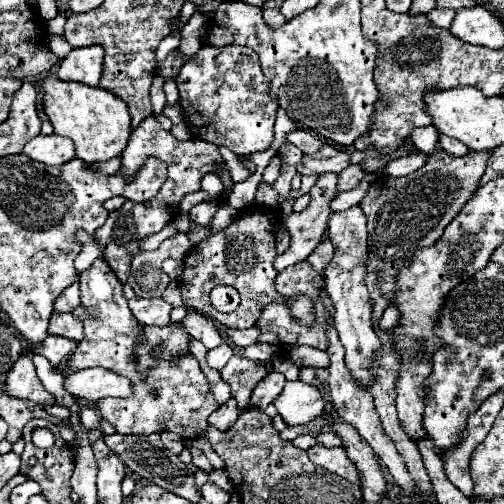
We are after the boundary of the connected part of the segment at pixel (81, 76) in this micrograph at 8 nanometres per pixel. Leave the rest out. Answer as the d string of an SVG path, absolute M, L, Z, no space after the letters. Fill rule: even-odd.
M100 45L78 47L72 49L58 67L58 77L62 81L78 81L90 87L98 87L98 79L102 73L104 49Z

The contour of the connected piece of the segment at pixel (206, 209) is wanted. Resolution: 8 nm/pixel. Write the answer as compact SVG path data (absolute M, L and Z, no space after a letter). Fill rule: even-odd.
M198 203L198 205L194 205L194 207L190 209L188 215L190 215L190 219L192 219L194 223L198 223L198 225L208 225L210 219L214 217L216 209L218 209L216 203Z

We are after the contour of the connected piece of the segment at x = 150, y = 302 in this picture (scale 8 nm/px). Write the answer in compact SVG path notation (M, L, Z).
M134 297L128 303L130 303L130 309L132 309L132 315L140 323L144 323L144 325L156 325L156 327L170 325L172 305L166 303L162 297L156 297L156 299Z

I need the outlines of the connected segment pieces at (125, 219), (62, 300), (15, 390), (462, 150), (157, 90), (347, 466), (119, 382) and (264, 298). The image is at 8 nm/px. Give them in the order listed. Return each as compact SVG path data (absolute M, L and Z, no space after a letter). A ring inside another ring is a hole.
M154 115L146 117L140 123L140 127L136 127L132 131L128 147L124 149L121 163L127 182L134 179L137 171L150 156L156 156L160 161L170 161L170 173L168 173L162 187L160 187L160 191L156 193L156 197L152 197L148 201L142 201L142 203L126 201L118 211L112 211L108 215L106 223L96 231L96 239L98 239L98 245L102 249L102 255L110 263L112 271L118 275L118 279L122 283L126 283L126 279L130 275L132 255L140 251L138 249L140 239L144 239L144 237L148 237L152 233L158 233L164 225L168 225L180 213L182 197L192 193L192 191L198 191L200 183L202 183L202 177L206 173L212 173L216 163L224 161L216 145L204 143L204 141L198 141L198 139L180 141L170 131L164 131Z
M74 281L70 287L66 287L60 297L54 303L54 309L60 313L72 313L74 307L80 305L80 289L78 289L78 281Z
M20 357L12 365L12 371L8 373L8 379L6 379L6 393L16 399L30 399L38 405L54 403L52 395L48 395L48 391L40 383L30 357Z
M440 135L440 141L438 141L438 143L440 143L440 147L442 147L444 151L448 151L448 153L452 153L452 155L456 155L456 157L470 153L468 147L464 147L464 143L460 143L460 141L456 141L456 139L448 137L448 135Z
M156 75L156 77L154 77L154 83L152 83L152 89L150 89L150 99L152 99L154 115L160 115L162 109L166 107L166 95L164 95L164 91L162 91L162 85L164 85L164 77Z
M314 445L312 449L308 449L308 455L312 459L312 463L326 467L330 473L336 473L344 479L348 479L350 483L358 485L358 471L354 467L354 463L346 457L346 451L342 447L334 447L328 449L324 445Z
M100 367L66 375L64 389L72 397L86 399L86 401L132 395L132 387L130 387L128 379L124 379L122 375L116 375L108 369L100 369Z
M252 210L248 215L239 215L224 231L204 239L184 257L180 289L186 307L196 309L210 319L216 319L224 327L248 329L256 323L256 315L260 315L260 307L282 301L282 297L274 289L274 279L278 271L272 265L276 259L272 227L276 227L276 221L280 217L273 217L273 215L273 212L267 214L259 210ZM216 285L228 285L240 293L240 305L236 311L224 315L210 305L208 295Z

